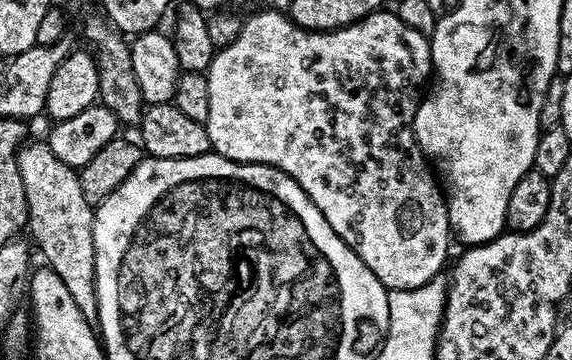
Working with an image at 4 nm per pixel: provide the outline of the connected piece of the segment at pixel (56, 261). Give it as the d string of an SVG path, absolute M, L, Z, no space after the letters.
M43 138L25 141L16 152L18 173L22 173L22 189L26 189L28 222L26 231L36 242L35 250L44 254L43 262L66 285L74 305L82 317L93 325L99 324L96 296L96 266L94 265L94 204L86 201L77 168L54 157L54 149Z

